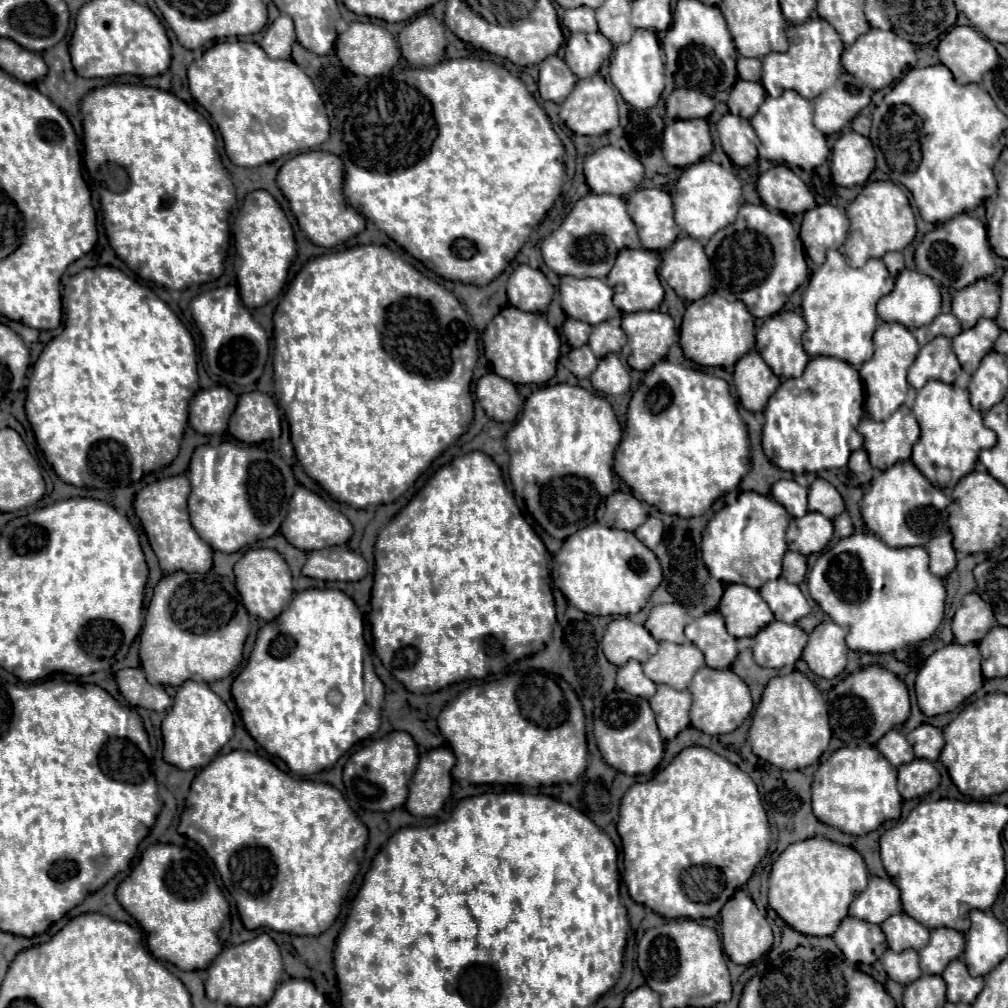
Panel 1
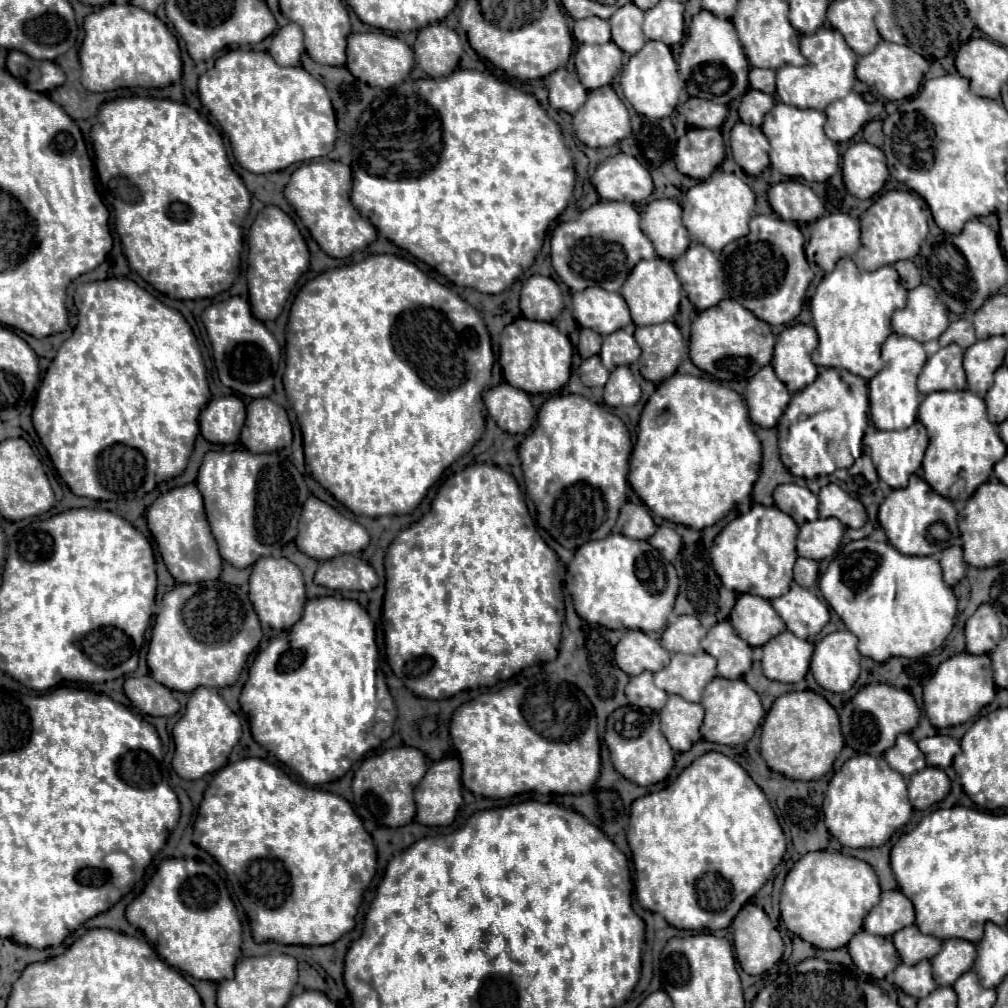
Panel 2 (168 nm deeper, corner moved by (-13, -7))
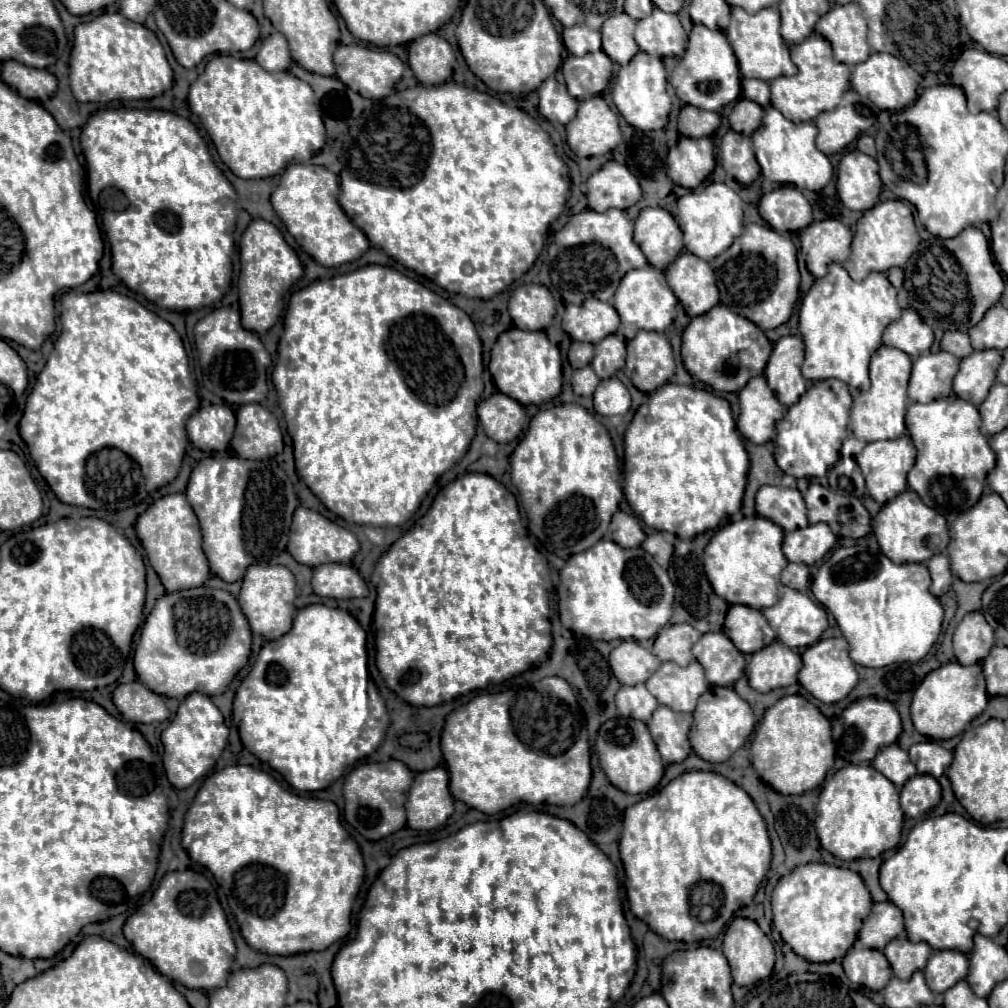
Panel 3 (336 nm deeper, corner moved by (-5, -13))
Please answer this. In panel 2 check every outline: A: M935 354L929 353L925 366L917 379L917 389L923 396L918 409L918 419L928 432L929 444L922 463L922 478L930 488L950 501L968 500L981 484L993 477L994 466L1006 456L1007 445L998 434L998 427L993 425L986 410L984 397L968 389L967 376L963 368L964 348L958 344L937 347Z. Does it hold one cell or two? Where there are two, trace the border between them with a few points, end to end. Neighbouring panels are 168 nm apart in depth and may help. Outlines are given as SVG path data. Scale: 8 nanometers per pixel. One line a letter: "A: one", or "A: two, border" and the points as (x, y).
A: two, border (968, 389), (937, 390), (926, 393), (923, 396)

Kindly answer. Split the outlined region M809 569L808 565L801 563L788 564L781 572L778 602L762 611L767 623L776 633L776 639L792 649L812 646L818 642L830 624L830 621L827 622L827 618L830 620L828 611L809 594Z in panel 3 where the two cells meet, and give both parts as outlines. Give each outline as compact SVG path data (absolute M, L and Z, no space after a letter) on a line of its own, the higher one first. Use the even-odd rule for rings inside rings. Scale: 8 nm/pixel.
M801 563L788 564L781 572L780 585L803 593L809 592L811 583L809 569L808 565L801 565Z
M780 585L778 589L778 602L762 611L767 623L772 626L774 633L776 633L776 639L792 649L806 648L818 642L830 624L830 621L827 622L827 618L830 620L828 611L816 602L809 592L803 593L785 585Z

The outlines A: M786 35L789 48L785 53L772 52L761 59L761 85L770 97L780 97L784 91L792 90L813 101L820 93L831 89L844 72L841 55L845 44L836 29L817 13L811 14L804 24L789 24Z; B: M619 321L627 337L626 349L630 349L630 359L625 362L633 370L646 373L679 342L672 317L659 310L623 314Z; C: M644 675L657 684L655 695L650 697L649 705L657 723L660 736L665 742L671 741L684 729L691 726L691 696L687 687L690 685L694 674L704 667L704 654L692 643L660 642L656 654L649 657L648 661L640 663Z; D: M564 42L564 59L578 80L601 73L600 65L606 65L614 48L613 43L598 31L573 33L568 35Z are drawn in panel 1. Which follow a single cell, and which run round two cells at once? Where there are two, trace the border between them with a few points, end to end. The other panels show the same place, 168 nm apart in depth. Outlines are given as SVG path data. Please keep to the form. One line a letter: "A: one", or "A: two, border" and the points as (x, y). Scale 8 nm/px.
A: one
B: one
C: two, border (657, 684), (663, 683), (676, 689), (686, 690)
D: one

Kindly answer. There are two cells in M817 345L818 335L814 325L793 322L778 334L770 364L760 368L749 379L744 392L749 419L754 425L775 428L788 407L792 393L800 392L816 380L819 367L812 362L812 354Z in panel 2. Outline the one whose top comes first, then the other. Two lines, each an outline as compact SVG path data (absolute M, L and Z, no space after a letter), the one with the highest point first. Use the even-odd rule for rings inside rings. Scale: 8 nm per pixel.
M800 322L789 324L776 337L770 365L790 393L800 392L816 380L819 367L812 362L812 354L817 345L814 325Z
M770 364L760 368L746 386L743 397L750 421L762 428L775 428L788 407L792 393L777 379Z

